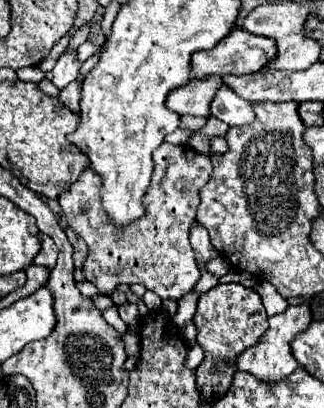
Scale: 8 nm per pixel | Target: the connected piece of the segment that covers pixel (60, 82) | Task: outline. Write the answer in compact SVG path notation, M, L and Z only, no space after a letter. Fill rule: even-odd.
M67 49L57 59L57 63L53 67L53 83L55 83L55 87L61 89L61 87L69 85L71 81L75 81L79 77L79 69L81 69L81 61L77 59L77 53Z

